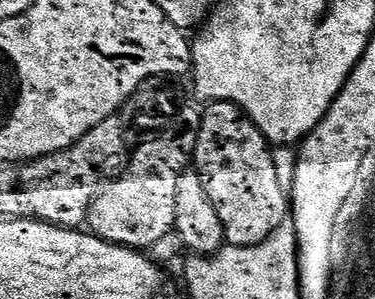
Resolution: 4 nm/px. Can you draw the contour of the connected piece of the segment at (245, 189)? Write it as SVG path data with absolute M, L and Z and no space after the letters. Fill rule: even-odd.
M217 102L201 121L201 133L195 153L195 169L205 183L204 199L213 203L213 212L221 223L224 239L236 248L250 248L263 243L280 224L286 223L285 216L291 212L291 200L287 188L281 185L281 176L277 173L277 164L269 153L270 141L257 129L257 125L245 115L242 108L228 102Z

